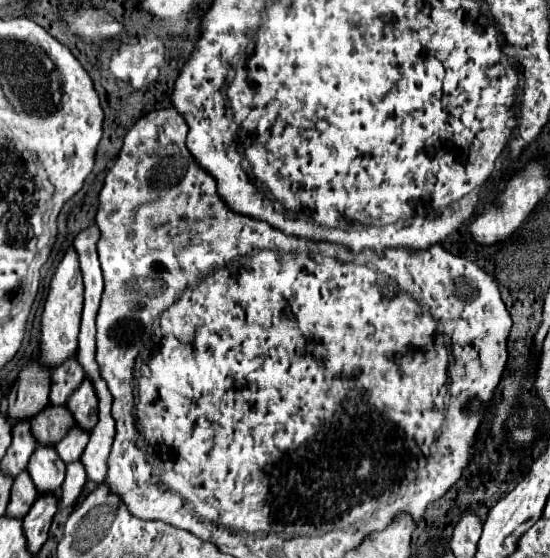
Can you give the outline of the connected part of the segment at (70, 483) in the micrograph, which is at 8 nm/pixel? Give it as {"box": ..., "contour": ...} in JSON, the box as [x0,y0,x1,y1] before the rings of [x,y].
{"box":[61,461,87,507],"contour":[[[81,461],[69,463],[69,465],[67,465],[65,481],[63,481],[63,485],[61,485],[61,505],[63,505],[63,507],[71,505],[71,503],[79,497],[85,481],[87,481],[85,465],[83,465]]]}

